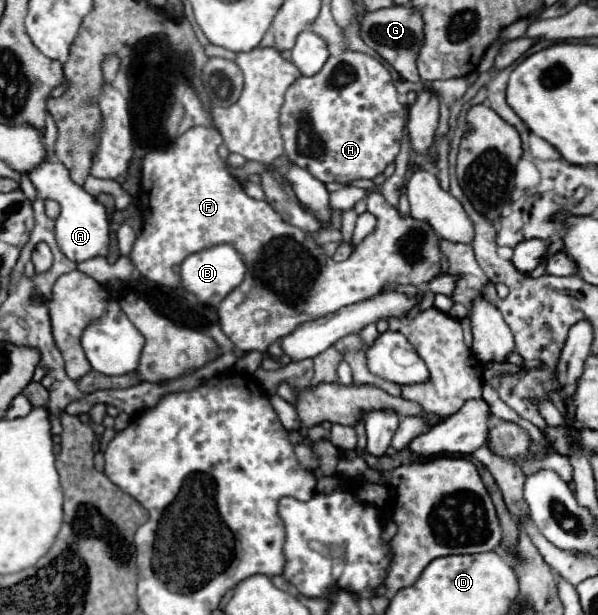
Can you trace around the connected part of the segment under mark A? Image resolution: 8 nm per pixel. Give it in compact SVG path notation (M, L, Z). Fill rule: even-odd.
M57 161L39 165L29 173L29 177L43 199L55 199L61 205L61 213L55 219L55 239L61 253L75 263L83 263L99 255L105 257L109 249L109 221L105 217L103 203L97 197L89 195L83 187L73 185L67 169ZM95 207L97 207L97 213L95 213Z

